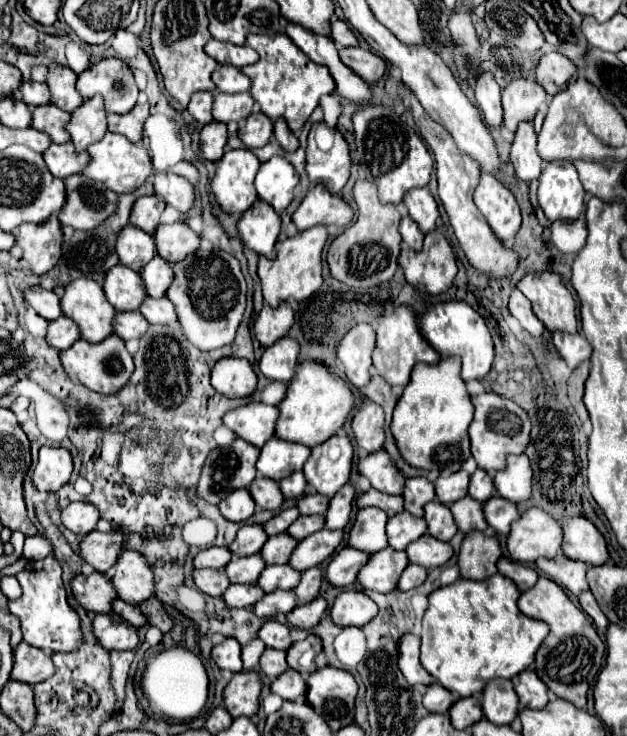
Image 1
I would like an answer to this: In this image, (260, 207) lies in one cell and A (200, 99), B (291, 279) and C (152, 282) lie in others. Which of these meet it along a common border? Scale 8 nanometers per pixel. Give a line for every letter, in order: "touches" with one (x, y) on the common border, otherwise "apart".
A: apart
B: touches (276, 252)
C: apart

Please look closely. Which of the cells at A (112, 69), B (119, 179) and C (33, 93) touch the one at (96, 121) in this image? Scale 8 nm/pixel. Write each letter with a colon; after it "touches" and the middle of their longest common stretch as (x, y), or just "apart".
A: touches (103, 101)
B: touches (97, 141)
C: apart

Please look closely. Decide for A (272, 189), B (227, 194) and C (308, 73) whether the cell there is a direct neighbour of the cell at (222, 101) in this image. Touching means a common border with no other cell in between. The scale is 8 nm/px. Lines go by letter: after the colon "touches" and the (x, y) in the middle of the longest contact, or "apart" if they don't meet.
A: apart
B: apart
C: touches (253, 99)

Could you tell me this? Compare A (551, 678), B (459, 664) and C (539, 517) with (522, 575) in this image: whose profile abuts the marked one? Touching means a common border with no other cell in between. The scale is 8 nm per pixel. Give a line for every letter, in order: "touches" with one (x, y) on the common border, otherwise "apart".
A: touches (532, 586)
B: touches (511, 580)
C: touches (518, 562)

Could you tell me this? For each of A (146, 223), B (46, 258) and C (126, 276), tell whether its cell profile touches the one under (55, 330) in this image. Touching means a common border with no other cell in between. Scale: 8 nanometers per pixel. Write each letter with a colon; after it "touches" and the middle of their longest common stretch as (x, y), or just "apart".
A: apart
B: apart
C: apart

